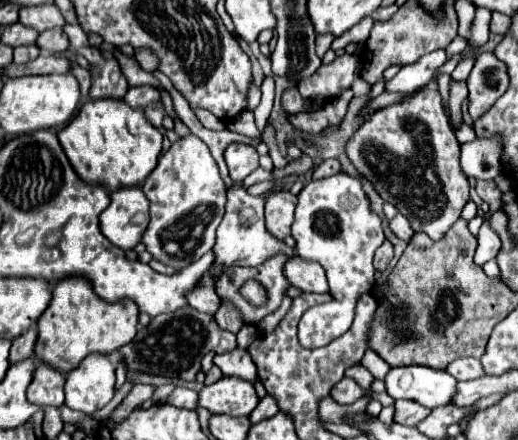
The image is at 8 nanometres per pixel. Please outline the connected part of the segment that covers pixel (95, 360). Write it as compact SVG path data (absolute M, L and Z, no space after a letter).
M88 355L86 359L82 359L82 363L70 371L70 375L66 375L66 385L64 385L64 393L66 393L66 405L74 411L92 415L94 411L102 409L106 403L112 401L114 397L114 383L116 383L116 365L114 361L108 359L110 355Z

